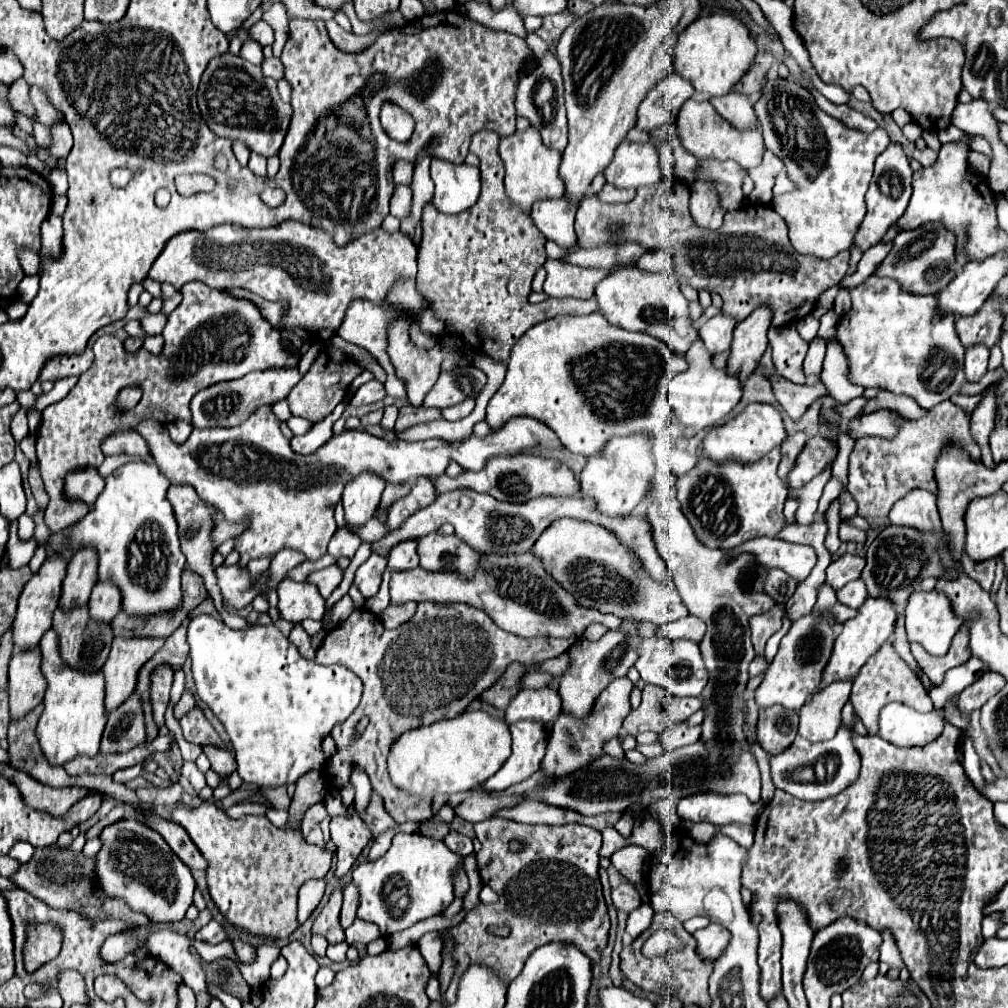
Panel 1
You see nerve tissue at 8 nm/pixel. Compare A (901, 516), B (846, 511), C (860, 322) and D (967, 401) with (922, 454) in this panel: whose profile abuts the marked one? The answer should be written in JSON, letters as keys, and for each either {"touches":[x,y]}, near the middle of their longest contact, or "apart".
{"A":{"touches":[907,494]},"B":{"touches":[854,500]},"C":{"touches":[938,403]},"D":{"touches":[959,406]}}

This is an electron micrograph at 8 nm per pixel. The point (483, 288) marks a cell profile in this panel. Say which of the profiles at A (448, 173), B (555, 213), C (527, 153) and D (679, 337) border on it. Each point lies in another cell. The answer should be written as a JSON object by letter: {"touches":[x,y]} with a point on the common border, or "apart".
{"A":{"touches":[463,210]},"B":{"touches":[536,226]},"C":{"touches":[503,180]},"D":{"touches":[597,302]}}

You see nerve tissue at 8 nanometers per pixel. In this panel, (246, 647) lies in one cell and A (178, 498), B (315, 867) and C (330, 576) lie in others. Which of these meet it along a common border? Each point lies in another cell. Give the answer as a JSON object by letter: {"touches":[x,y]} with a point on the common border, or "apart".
{"A":{"touches":[231,627]},"B":{"touches":[307,773]},"C":"apart"}

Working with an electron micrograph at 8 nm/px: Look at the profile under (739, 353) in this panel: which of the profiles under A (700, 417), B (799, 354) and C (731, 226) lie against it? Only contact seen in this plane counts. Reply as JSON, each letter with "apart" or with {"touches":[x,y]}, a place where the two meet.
{"A":{"touches":[733,376]},"B":{"touches":[767,335]},"C":{"touches":[757,308]}}

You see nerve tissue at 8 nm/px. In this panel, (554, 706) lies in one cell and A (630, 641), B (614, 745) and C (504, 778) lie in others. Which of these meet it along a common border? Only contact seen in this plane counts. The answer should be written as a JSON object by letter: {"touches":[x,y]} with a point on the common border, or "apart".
{"A":{"touches":[561,698]},"B":"apart","C":{"touches":[531,719]}}

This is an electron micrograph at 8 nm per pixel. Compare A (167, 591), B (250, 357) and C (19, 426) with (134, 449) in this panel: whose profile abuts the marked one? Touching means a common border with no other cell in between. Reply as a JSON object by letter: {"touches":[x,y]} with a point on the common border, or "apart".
{"A":{"touches":[143,460]},"B":{"touches":[109,434]},"C":"apart"}

